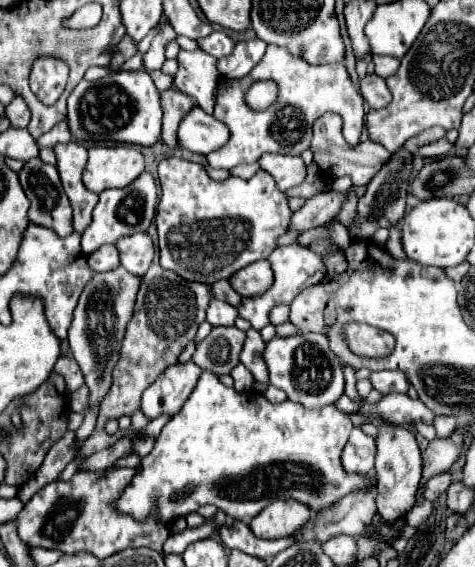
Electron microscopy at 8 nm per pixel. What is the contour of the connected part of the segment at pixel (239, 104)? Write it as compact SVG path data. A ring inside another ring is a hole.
M267 46L261 64L257 64L253 72L237 80L219 78L219 96L213 116L229 126L231 138L223 148L207 156L209 166L231 170L239 164L257 162L265 152L301 156L301 152L311 144L311 128L315 120L319 120L327 112L339 114L343 118L343 138L349 142L349 146L357 146L365 124L365 108L361 92L349 78L343 62L311 66L305 60L293 56L287 48ZM265 78L271 78L279 84L279 98L269 110L253 112L247 108L243 96L255 80Z

